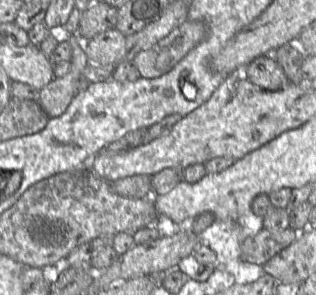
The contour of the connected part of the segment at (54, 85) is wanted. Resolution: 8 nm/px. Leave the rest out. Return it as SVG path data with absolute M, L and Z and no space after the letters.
M70 34L67 42L72 49L70 71L63 77L54 78L39 91L38 103L49 118L59 117L67 110L80 91L80 78L89 64L84 42L78 34Z

